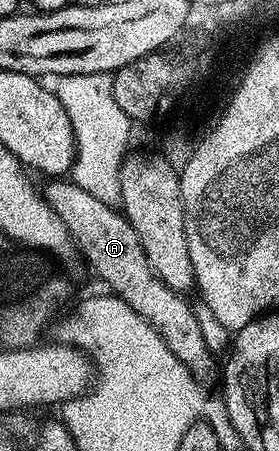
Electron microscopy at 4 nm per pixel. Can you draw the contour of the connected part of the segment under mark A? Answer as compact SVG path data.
M52 180L48 187L43 187L42 196L52 205L54 212L66 224L69 235L75 245L84 249L84 256L92 265L92 270L105 282L107 289L121 298L138 316L142 316L162 336L166 348L178 356L193 372L208 370L214 362L214 356L206 348L206 340L202 336L202 324L198 324L198 316L192 311L193 303L187 302L181 291L170 288L150 268L150 260L146 260L146 248L142 248L142 240L138 240L138 232L129 224L128 219L117 207L102 204L86 192L86 188L78 188L71 180Z

